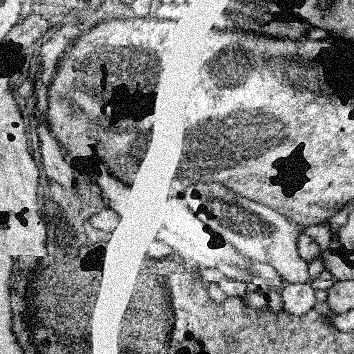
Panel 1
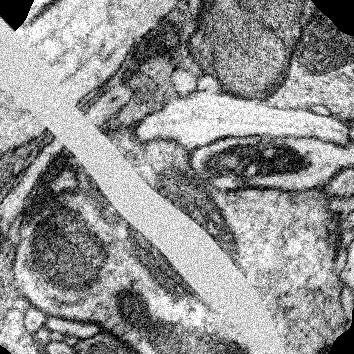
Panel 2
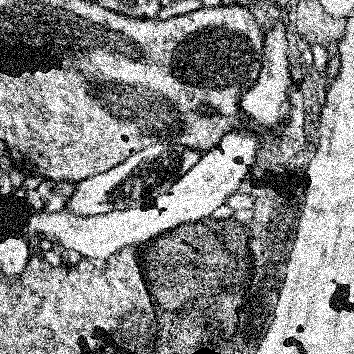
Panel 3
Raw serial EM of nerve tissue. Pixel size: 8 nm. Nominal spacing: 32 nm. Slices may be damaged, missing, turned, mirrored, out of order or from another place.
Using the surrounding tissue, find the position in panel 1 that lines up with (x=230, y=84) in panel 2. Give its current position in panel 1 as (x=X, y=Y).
(x=172, y=264)

